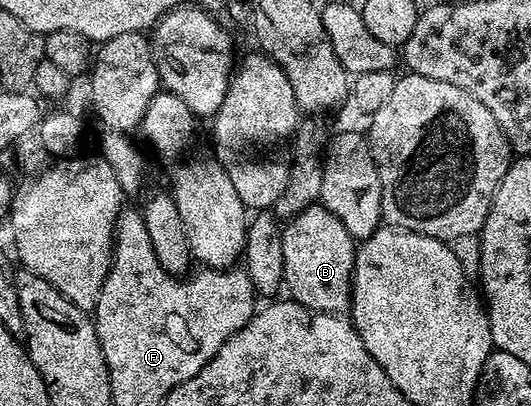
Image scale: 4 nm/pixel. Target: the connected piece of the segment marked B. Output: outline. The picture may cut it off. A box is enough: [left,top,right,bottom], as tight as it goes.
[282,203,357,315]

